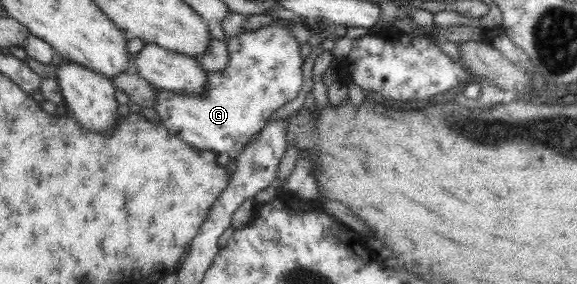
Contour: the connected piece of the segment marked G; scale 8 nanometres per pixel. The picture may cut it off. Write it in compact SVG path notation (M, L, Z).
M274 19L265 27L244 31L227 41L227 63L221 71L205 71L205 87L199 95L165 91L153 86L153 109L159 116L159 122L173 136L179 136L185 143L197 150L210 150L217 155L227 153L231 160L236 160L245 145L268 125L271 115L285 103L293 101L306 86L306 61L299 52L300 43L295 39L294 25L287 19Z

